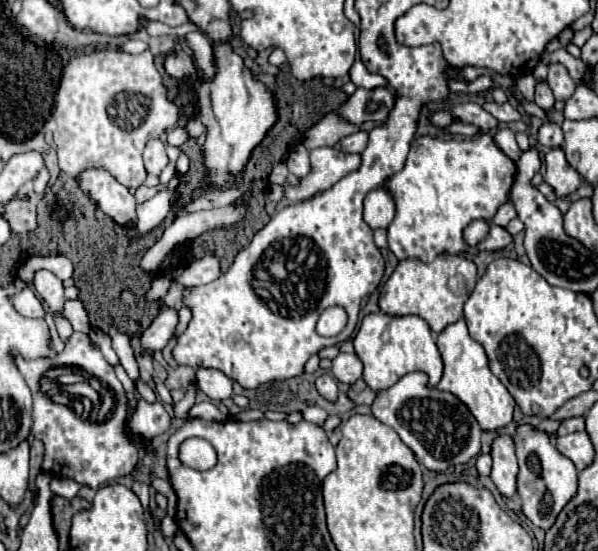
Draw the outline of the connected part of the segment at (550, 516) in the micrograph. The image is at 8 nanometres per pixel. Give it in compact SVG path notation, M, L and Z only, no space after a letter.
M531 426L517 428L517 458L519 458L519 476L517 476L517 494L523 502L523 514L539 528L551 528L565 508L565 504L577 494L577 470L571 460L565 460L557 448L549 442L549 436L533 430Z

